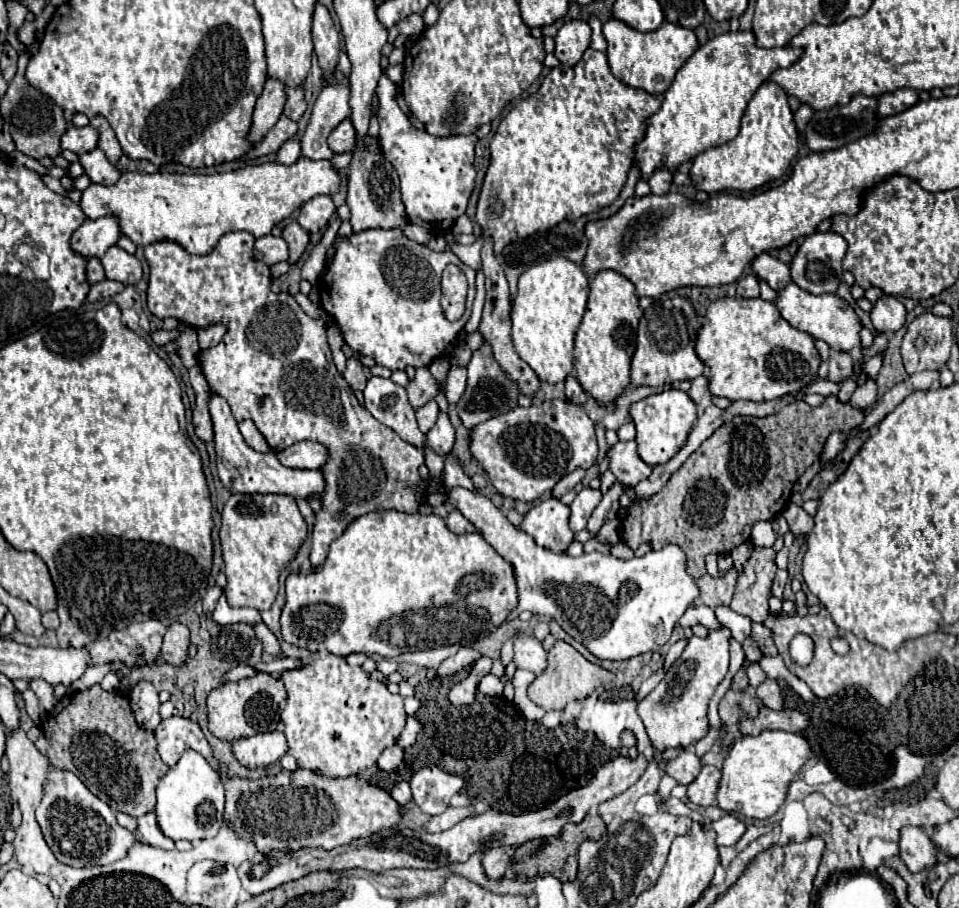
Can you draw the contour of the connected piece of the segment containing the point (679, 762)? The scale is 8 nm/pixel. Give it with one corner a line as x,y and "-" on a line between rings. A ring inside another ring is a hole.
693,748
679,752
679,756
669,760
667,768
665,768
665,772
669,776
673,776
679,784
693,782
695,776
699,774
699,770
701,770
701,762
699,762
699,756
693,752

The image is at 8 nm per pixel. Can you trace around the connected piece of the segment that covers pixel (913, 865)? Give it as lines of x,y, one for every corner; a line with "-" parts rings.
909,826
901,828
899,836
899,858
905,862
905,866
911,872
925,870
937,862
935,858
935,846
927,834
923,834
921,828

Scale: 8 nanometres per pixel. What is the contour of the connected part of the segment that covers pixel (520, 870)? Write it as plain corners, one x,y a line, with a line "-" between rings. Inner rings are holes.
587,814
581,824
567,824
565,830
559,836
529,840
529,842
521,844
519,848
515,848
513,868
515,868
515,872
519,876
523,874
527,878
543,876
545,872
549,872
549,874
557,876
561,882
575,880
575,876
577,876
577,848
579,848
579,842
585,840
585,838
597,840
597,838
603,836
603,832
607,832
607,826
605,826
603,818
599,814

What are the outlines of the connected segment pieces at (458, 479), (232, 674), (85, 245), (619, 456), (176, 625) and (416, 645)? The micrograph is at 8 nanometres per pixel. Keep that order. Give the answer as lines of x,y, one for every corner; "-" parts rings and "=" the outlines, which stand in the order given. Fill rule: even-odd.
453,452
445,454
445,484
447,484
447,490
461,486
461,488
467,488
467,490
475,492
475,486
473,486
471,478
463,472
463,468
459,464
459,458
=
237,665
224,674
223,680
224,682
236,682
241,680
241,678
255,676
256,674
258,672
249,665
=
109,214
97,220
85,220
85,224
73,234
71,244
75,252
87,258
91,256
101,258
107,252
107,248
117,244
119,236
121,236
119,220
115,214
=
617,442
607,450
607,458
609,470
625,486
635,486
651,474
651,466
639,458
635,442
=
173,622
165,636
163,636
163,646
161,646
161,658
167,664
173,666
181,666
185,662
187,656
187,648
189,648
189,630
187,626
183,626
181,622
=
383,510
383,512
371,512
365,514
357,520
353,520
345,532
331,542
327,560
311,570
311,572
291,572
287,576
287,602
285,608
281,612
281,634
283,640
293,644
295,648
305,648
309,652
331,652
335,656
349,656
353,652
363,652
363,654
379,654
383,658
393,658
399,656
401,652
413,652
413,650
425,650
425,648
437,648
437,646
445,646
445,644
463,644
463,642
477,642
477,638
485,638
491,632
495,632
505,616
517,606
517,586
515,586
515,578
513,578
513,568
483,540
481,534
473,532
473,534
465,534
465,536
457,536
453,534
441,516
431,514
431,516
423,516
423,514
405,514
405,512
397,512
397,510
-
465,576
473,576
477,582
475,592
469,592
467,596
461,596
457,592
457,584
465,578

